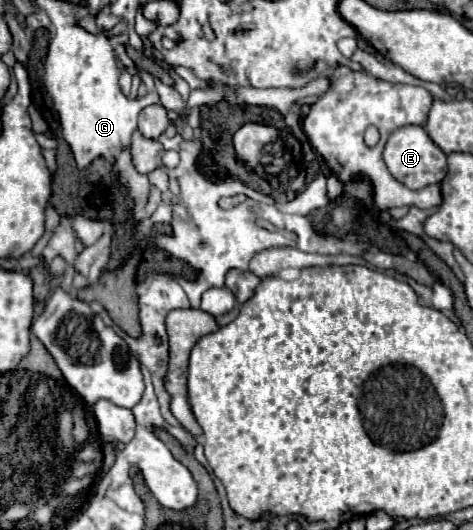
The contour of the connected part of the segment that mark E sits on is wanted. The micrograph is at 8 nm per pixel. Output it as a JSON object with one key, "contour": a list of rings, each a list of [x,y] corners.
{"contour":[[[406,125],[396,129],[384,147],[384,163],[388,171],[406,187],[422,189],[432,183],[440,183],[446,175],[446,155],[444,151],[428,137],[426,129],[420,125]]]}

